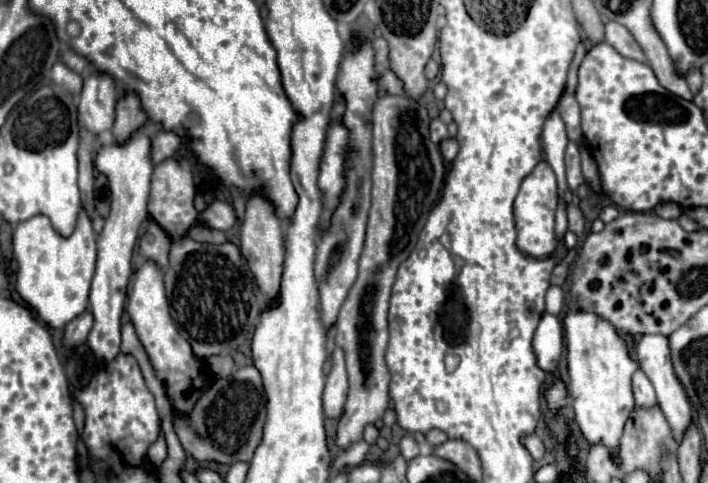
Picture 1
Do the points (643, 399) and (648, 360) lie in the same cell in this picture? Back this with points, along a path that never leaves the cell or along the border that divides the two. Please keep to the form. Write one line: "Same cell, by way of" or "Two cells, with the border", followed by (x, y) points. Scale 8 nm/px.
Two cells, with the border (639, 369), (645, 373), (645, 376), (653, 384), (658, 405)

